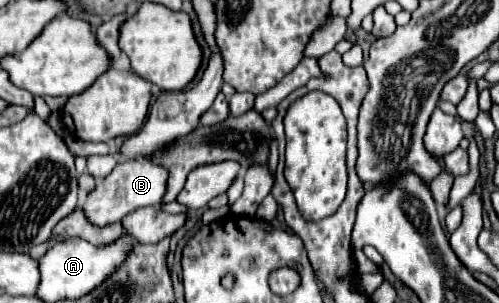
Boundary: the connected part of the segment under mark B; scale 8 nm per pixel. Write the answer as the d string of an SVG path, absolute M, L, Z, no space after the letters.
M131 160L131 162L117 164L115 170L105 180L101 180L97 184L97 188L87 196L83 210L85 210L87 218L97 226L119 222L119 220L123 220L125 214L129 214L137 208L159 204L161 196L165 196L167 176L169 176L169 172L165 172L165 166L159 166L155 162Z

